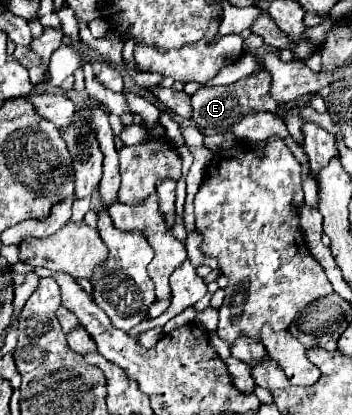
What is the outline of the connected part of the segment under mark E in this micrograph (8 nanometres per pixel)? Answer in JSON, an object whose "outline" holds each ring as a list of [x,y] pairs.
{"outline":[[[260,69],[260,71],[256,71],[256,75],[250,75],[248,79],[240,79],[232,85],[202,87],[192,95],[192,109],[194,109],[192,121],[200,129],[232,131],[232,125],[236,125],[240,119],[244,119],[246,115],[250,115],[254,111],[272,111],[272,113],[276,113],[278,103],[272,99],[268,85],[270,85],[270,73],[266,69]]]}

